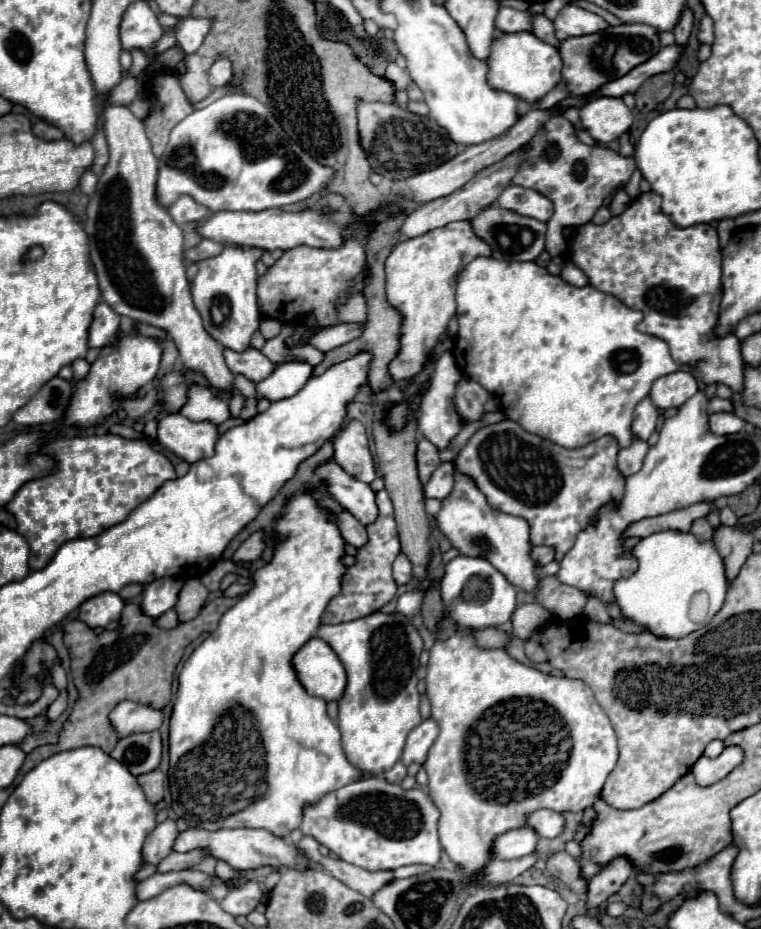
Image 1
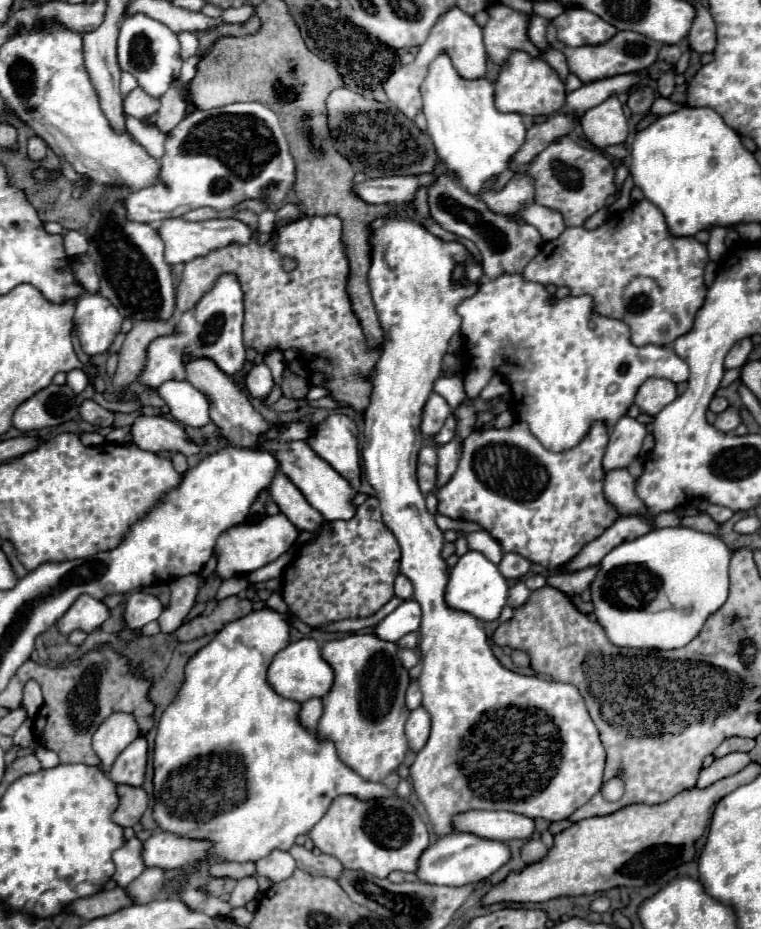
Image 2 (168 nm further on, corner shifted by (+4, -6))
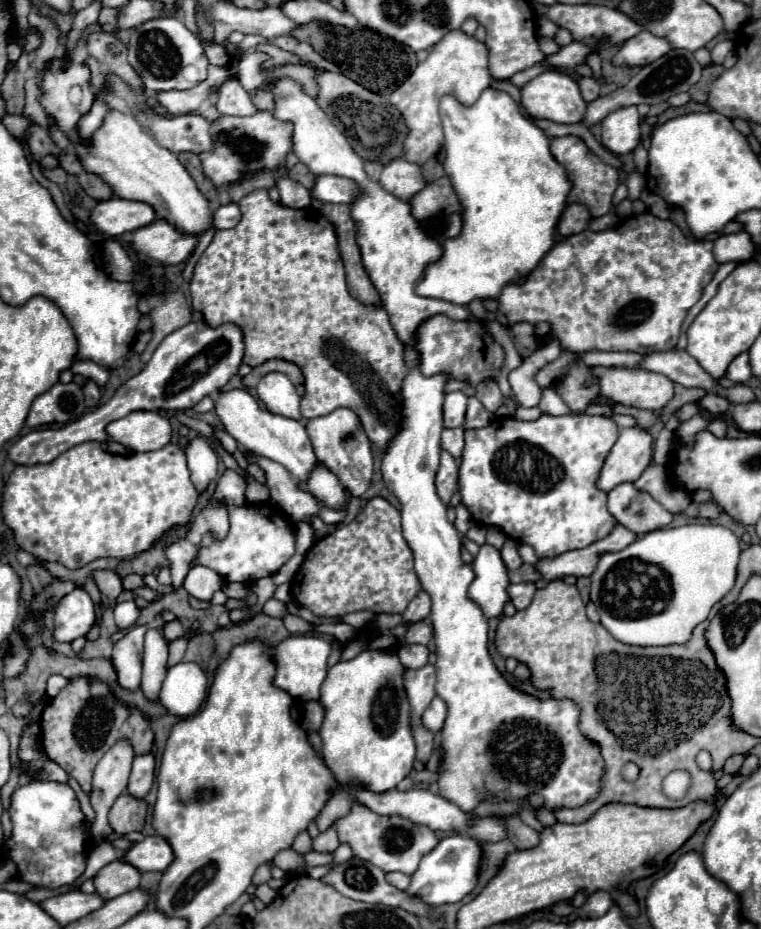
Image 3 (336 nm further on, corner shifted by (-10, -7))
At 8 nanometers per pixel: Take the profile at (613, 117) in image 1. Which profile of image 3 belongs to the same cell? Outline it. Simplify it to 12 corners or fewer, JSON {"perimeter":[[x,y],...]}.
{"perimeter":[[634,105],[602,121],[602,143],[616,155],[640,145]]}

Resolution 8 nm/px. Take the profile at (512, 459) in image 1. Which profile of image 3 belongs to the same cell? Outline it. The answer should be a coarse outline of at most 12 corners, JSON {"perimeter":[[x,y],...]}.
{"perimeter":[[610,417],[464,431],[472,517],[538,557],[616,519],[596,487]]}

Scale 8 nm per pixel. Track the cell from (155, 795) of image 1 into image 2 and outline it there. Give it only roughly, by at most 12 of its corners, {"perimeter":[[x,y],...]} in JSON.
{"perimeter":[[118,786],[114,822],[136,826],[150,798],[144,788]]}

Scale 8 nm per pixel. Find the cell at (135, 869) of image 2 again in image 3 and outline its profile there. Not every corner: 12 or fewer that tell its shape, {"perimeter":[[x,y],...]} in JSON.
{"perimeter":[[116,859],[94,875],[104,901],[138,887],[140,871]]}

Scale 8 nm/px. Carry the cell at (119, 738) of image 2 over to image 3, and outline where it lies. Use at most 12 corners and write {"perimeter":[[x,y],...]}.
{"perimeter":[[118,741],[94,769],[94,841],[112,833],[108,811],[128,785],[132,745]]}

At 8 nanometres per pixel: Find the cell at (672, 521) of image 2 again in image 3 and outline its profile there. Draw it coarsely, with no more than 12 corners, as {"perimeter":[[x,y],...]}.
{"perimeter":[[632,483],[608,493],[608,511],[634,533],[672,521],[672,513]]}

